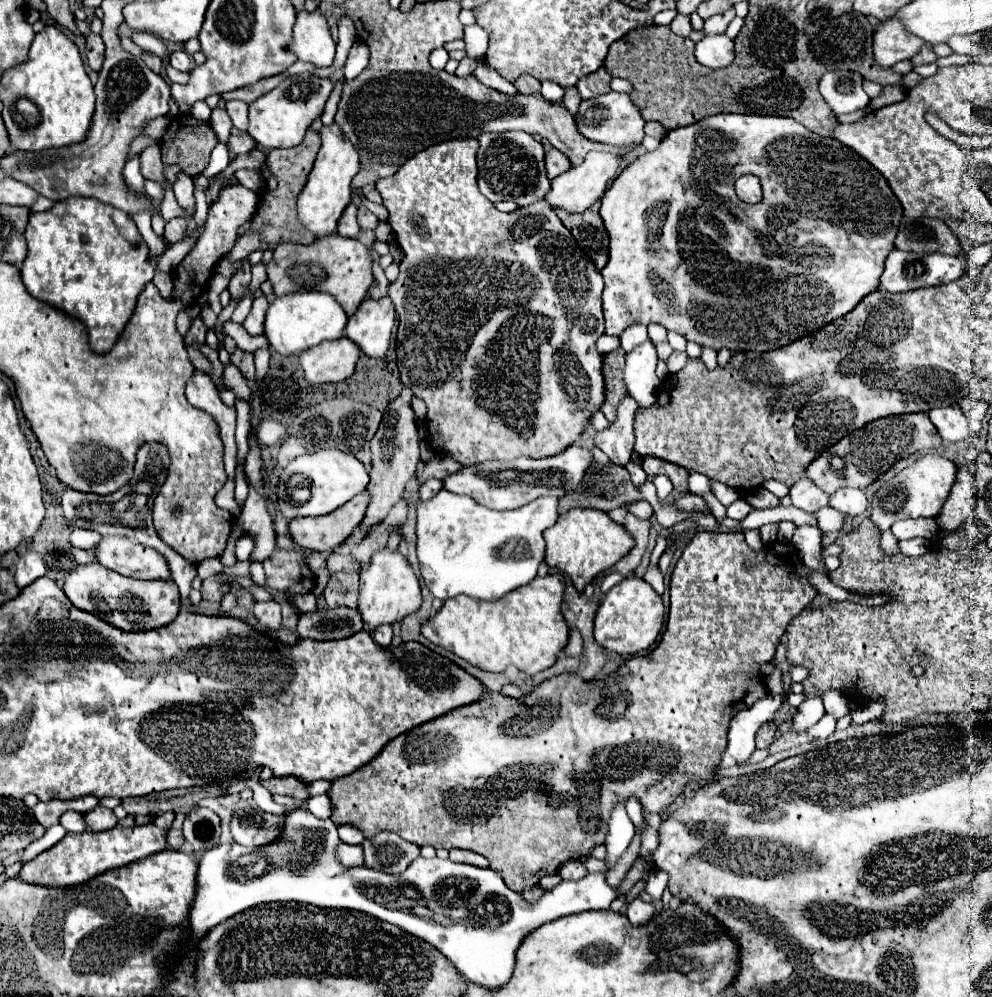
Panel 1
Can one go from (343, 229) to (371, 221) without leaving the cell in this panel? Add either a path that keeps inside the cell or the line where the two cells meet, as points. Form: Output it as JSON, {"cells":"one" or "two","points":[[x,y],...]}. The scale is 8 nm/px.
{"cells":"two","points":[[358,208],[357,220],[359,226],[362,228],[362,231]]}

